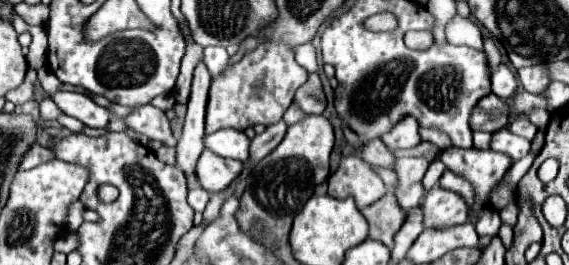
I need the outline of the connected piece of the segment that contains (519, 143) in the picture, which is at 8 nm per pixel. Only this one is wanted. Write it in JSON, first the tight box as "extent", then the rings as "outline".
{"extent":[492,128,530,160],"outline":[[[504,128],[492,134],[492,150],[500,150],[512,160],[520,160],[530,152],[530,140],[524,140],[522,136],[516,136]]]}

